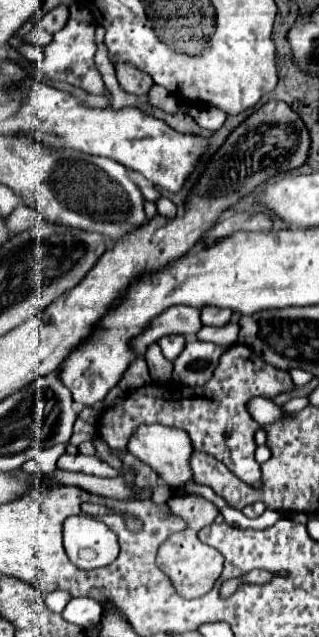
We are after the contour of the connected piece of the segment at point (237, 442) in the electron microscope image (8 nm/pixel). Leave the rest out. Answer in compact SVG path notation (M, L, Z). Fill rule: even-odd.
M232 345L222 357L220 365L216 367L212 378L207 383L207 395L203 397L190 397L190 399L178 399L178 401L166 401L160 395L184 395L184 391L168 391L168 387L156 389L156 393L150 389L150 385L134 389L128 393L128 397L112 407L106 409L98 423L100 437L118 451L126 451L126 443L132 435L132 431L138 425L148 423L164 423L170 427L184 429L190 439L194 451L204 451L218 461L222 461L236 477L248 483L254 488L259 488L261 483L260 465L254 459L254 433L260 429L260 425L250 417L246 411L246 403L252 397L276 397L288 389L292 389L294 383L284 369L276 369L264 359L260 359L250 347L244 345Z

